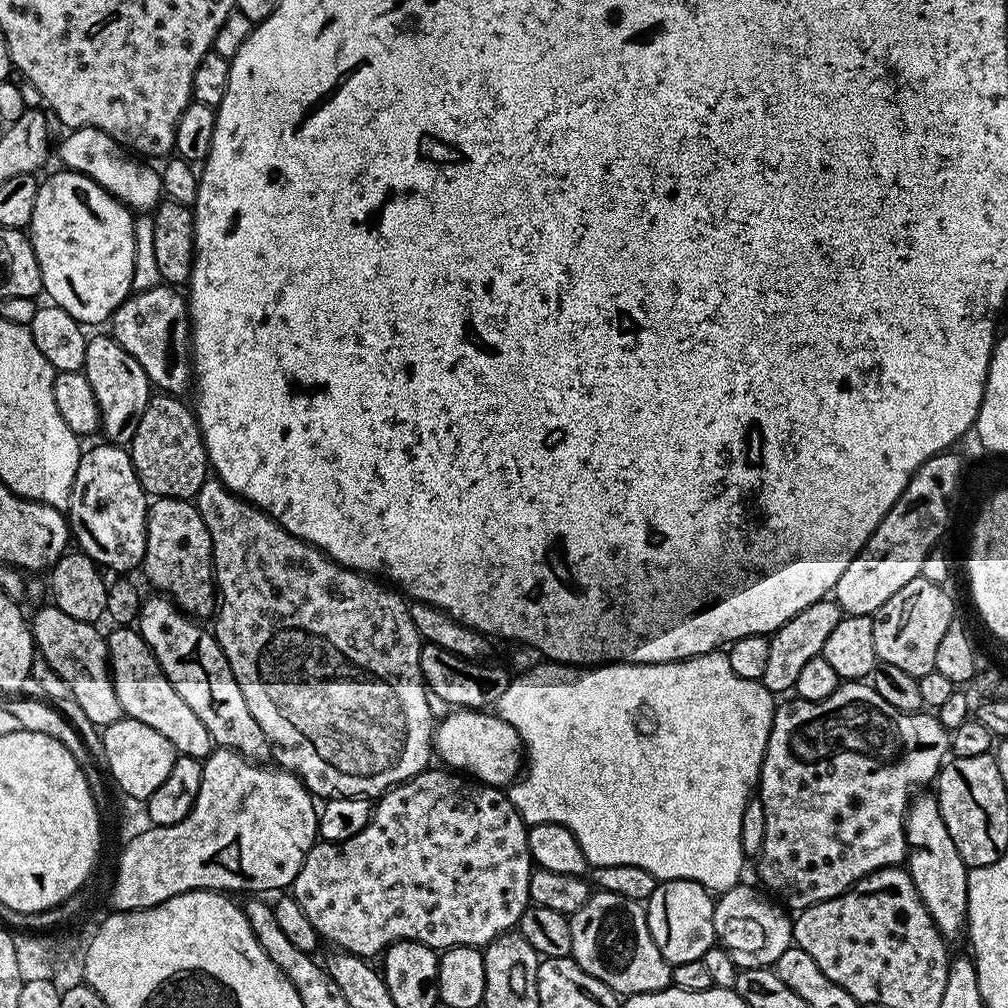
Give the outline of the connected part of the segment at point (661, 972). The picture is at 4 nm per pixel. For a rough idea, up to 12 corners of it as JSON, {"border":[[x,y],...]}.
{"border":[[596,892],[572,959],[621,997],[672,984],[643,903]]}

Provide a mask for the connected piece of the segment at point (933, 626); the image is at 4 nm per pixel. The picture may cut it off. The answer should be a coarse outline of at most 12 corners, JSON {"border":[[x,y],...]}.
{"border":[[914,577],[872,616],[879,663],[936,671],[947,587]]}

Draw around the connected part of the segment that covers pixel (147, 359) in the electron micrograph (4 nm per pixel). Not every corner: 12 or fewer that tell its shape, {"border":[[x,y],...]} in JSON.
{"border":[[172,286],[129,295],[112,339],[149,385],[190,384],[190,317]]}

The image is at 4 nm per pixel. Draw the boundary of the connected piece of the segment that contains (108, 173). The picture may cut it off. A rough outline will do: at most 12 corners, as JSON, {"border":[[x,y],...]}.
{"border":[[73,128],[65,169],[129,209],[160,203],[160,174],[100,128]]}

